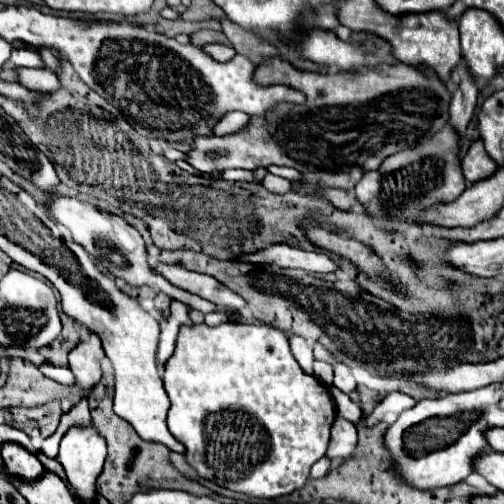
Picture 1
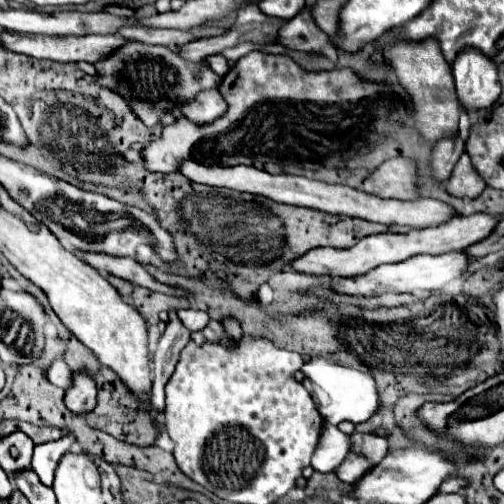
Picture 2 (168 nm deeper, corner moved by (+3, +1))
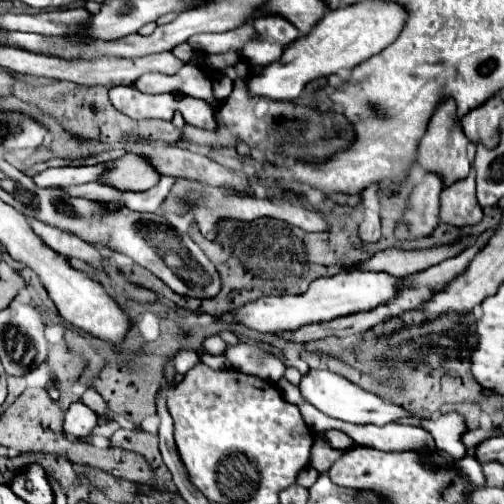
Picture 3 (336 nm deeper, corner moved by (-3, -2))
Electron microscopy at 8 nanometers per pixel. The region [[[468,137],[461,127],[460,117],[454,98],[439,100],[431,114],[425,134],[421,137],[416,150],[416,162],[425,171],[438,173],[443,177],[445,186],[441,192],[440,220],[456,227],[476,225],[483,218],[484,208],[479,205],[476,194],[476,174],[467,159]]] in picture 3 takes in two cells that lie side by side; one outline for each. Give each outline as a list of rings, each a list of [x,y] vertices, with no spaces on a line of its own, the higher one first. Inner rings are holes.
[[[447,97],[445,100],[439,100],[431,114],[425,134],[421,137],[416,150],[416,162],[425,171],[435,172],[443,177],[445,186],[452,185],[455,181],[464,179],[472,168],[472,164],[467,159],[467,143],[468,137],[461,127],[455,100],[452,97]]]
[[[470,170],[464,179],[444,186],[441,192],[440,220],[456,227],[476,225],[483,218],[484,208],[476,194],[476,174]]]

